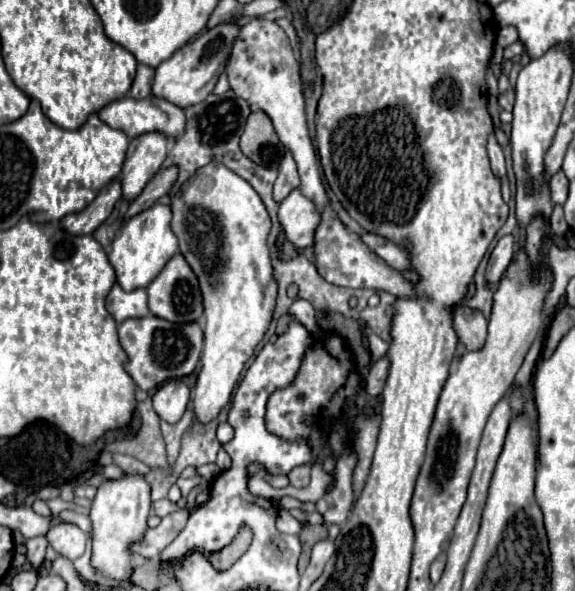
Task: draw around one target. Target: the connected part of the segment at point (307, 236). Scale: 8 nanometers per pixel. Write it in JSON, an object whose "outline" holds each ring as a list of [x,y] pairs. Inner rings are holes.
{"outline":[[[294,189],[282,203],[278,211],[282,231],[288,241],[296,247],[308,247],[314,241],[316,227],[320,225],[320,209],[312,199],[300,195],[300,189]]]}

